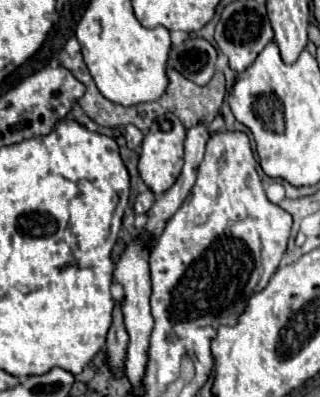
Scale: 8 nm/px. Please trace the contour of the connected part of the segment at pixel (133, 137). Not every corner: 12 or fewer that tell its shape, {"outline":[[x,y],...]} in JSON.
{"outline":[[129,124],[125,138],[131,150],[141,144],[143,134]]}

